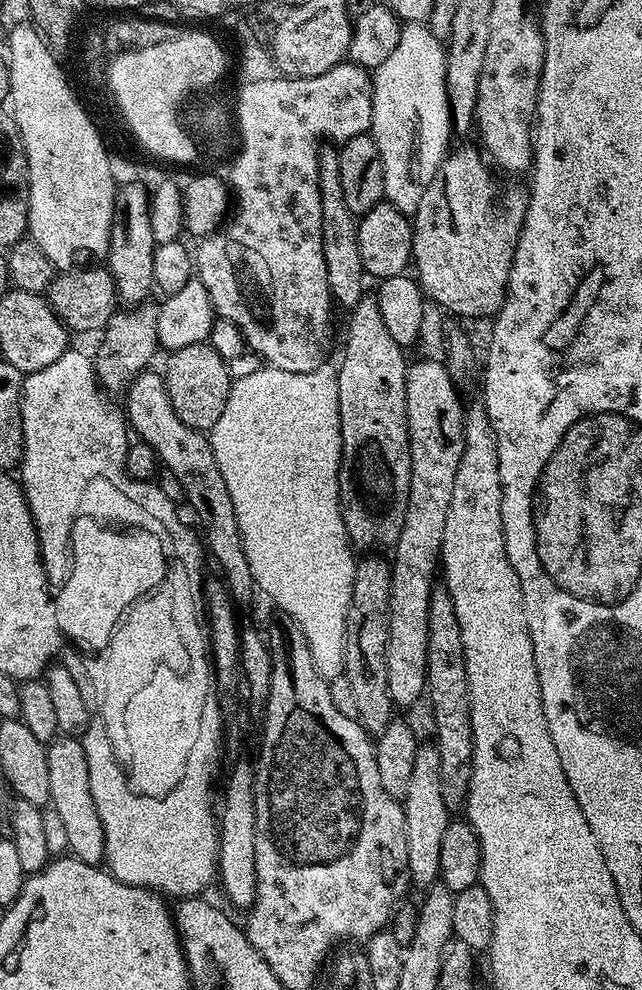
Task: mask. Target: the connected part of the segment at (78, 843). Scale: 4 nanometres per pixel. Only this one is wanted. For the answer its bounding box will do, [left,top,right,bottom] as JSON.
[46,735,106,866]

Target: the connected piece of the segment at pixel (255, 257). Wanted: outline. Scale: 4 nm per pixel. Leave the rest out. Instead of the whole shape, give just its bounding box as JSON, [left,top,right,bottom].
[194,62,372,374]

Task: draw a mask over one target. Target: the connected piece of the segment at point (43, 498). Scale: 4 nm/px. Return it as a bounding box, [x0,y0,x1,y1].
[18,350,130,588]

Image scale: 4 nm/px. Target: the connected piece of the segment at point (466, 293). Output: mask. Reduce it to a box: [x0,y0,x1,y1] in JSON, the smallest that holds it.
[412,147,528,318]

